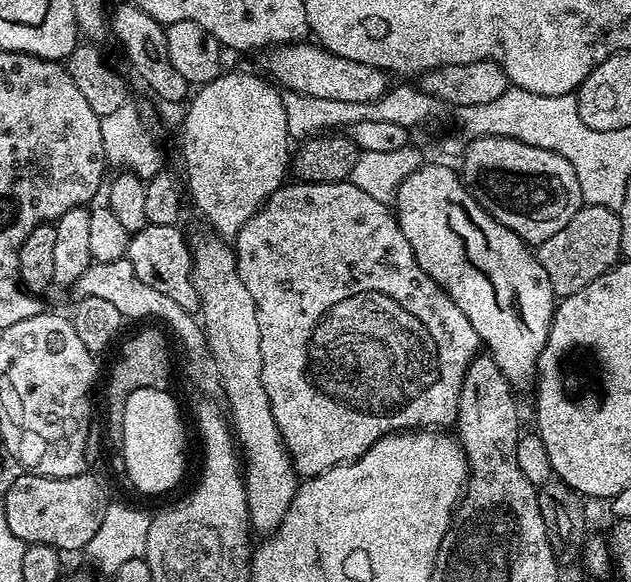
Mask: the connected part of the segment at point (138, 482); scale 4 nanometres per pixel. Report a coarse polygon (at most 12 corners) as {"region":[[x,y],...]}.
{"region":[[168,388],[131,391],[119,452],[141,493],[185,473],[185,425]]}

